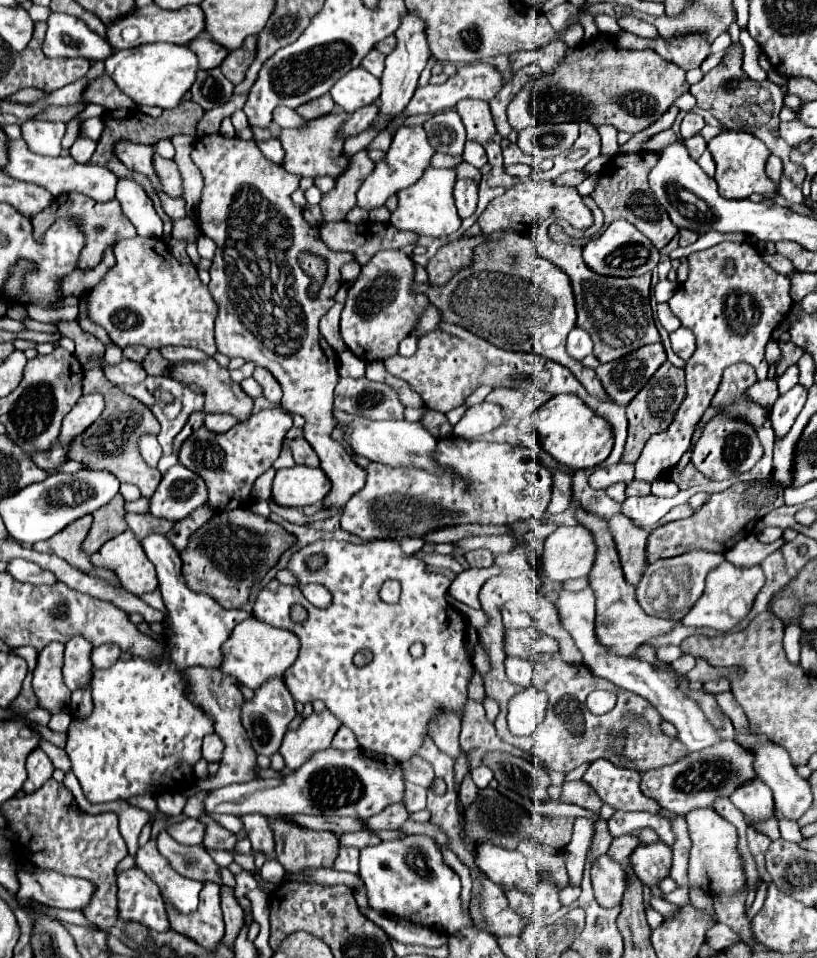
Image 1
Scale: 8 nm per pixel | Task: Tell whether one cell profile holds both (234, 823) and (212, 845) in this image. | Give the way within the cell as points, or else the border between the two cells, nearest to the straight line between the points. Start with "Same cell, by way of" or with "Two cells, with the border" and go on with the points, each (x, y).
Two cells, with the border (206, 814), (213, 821), (221, 825), (221, 827), (238, 835)

